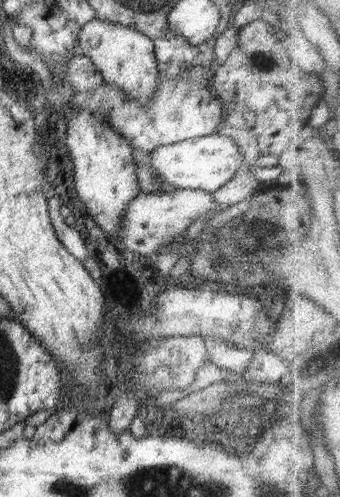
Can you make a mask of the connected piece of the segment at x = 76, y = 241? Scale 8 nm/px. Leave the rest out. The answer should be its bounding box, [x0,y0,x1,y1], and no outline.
[48,194,89,261]

